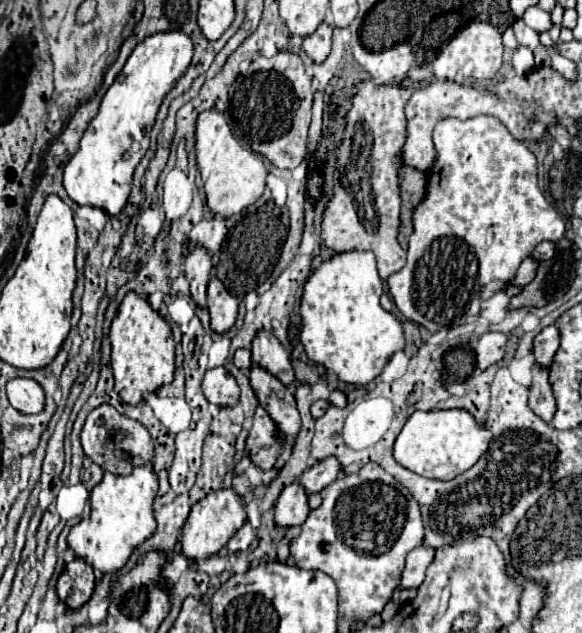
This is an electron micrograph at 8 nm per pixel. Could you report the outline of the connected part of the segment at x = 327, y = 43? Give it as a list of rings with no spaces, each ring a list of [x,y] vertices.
[[[323,22],[315,34],[309,34],[303,38],[303,50],[307,52],[313,62],[323,62],[331,50],[331,26]]]

